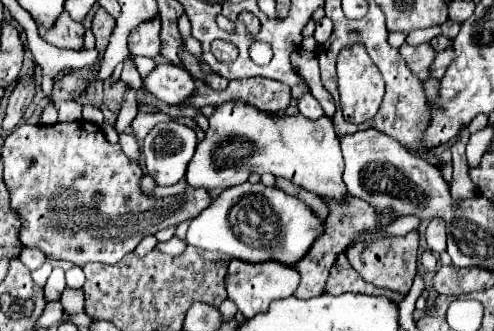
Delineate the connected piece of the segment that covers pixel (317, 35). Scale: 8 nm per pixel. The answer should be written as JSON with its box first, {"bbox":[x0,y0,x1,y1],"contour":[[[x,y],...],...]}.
{"bbox":[314,17,333,45],"contour":[[[322,17],[320,21],[316,21],[316,29],[314,29],[314,39],[318,45],[322,45],[326,39],[330,38],[333,31],[333,23],[328,17]]]}

